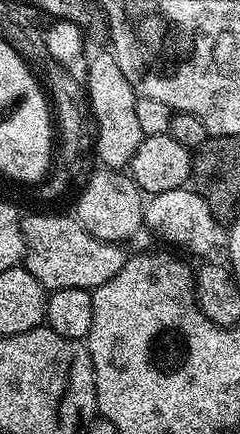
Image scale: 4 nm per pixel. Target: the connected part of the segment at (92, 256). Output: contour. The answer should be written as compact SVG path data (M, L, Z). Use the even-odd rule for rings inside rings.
M72 215L21 217L21 233L25 239L23 266L46 290L54 288L88 288L103 286L125 265L127 252L121 244L109 244L95 238Z

